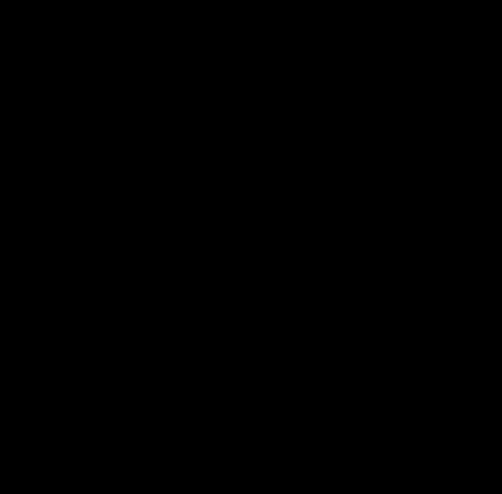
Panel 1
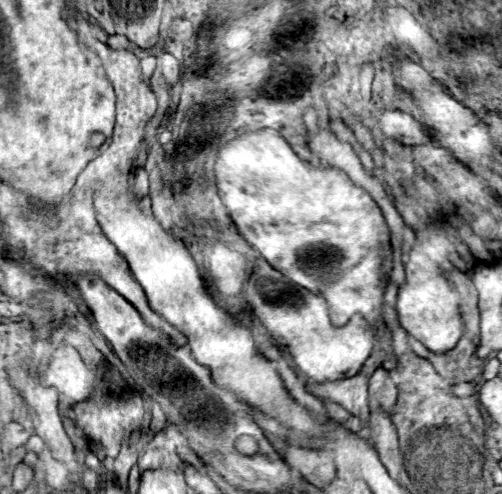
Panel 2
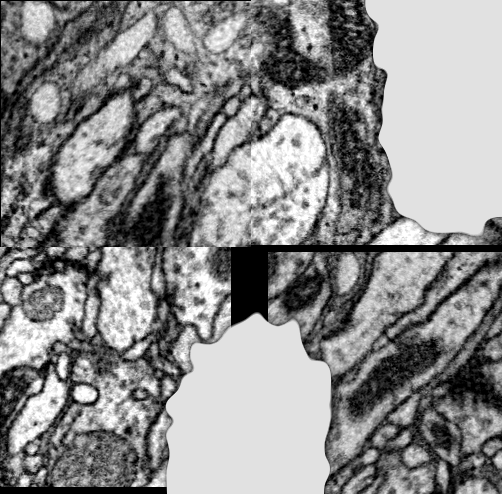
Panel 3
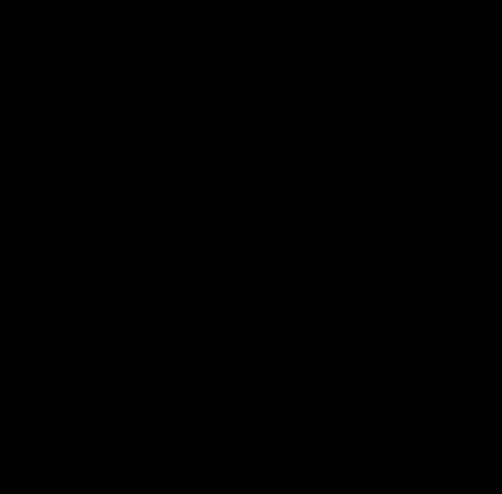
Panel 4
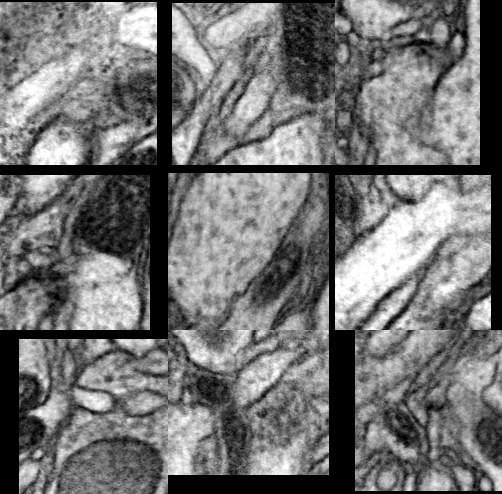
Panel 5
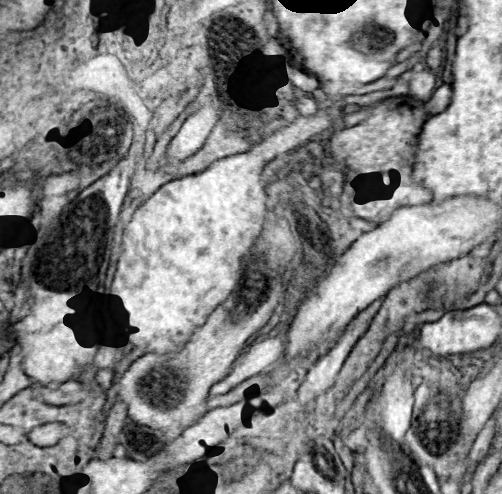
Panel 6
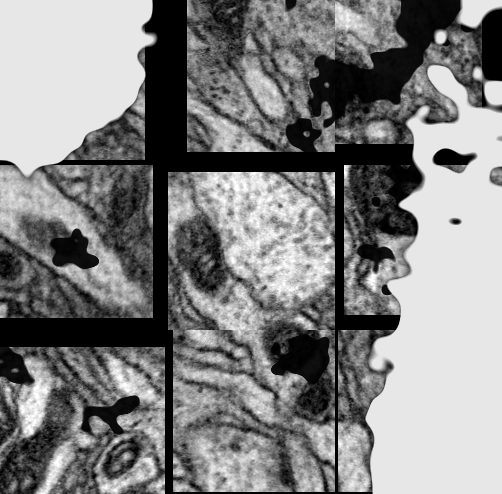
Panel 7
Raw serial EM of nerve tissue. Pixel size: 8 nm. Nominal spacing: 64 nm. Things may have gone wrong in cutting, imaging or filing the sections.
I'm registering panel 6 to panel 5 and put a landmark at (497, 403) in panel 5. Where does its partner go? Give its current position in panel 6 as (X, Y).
(413, 452)

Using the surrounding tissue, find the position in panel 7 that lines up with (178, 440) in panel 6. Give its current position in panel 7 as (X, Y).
(280, 402)

